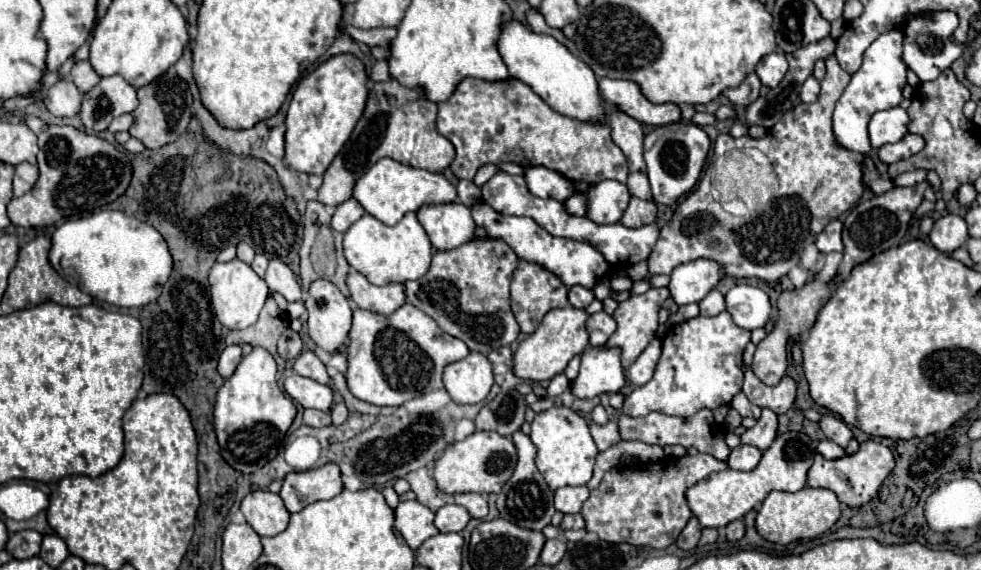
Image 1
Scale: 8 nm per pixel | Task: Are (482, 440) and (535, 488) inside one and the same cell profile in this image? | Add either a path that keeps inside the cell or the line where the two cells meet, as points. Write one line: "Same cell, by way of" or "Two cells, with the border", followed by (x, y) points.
Two cells, with the border (497, 494), (502, 491), (502, 487), (504, 487), (516, 470), (517, 449), (511, 438)

